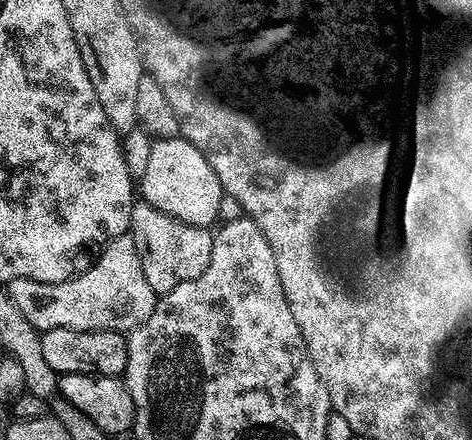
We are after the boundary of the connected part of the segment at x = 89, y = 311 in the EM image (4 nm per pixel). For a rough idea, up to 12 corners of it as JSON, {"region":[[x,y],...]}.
{"region":[[129,239],[45,283],[42,328],[136,329],[157,294]]}

